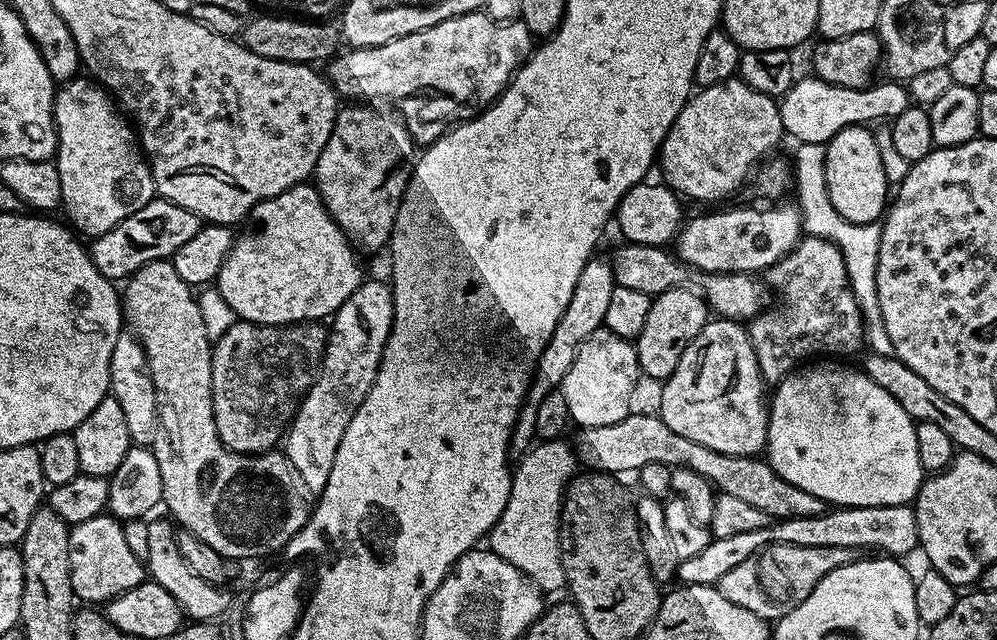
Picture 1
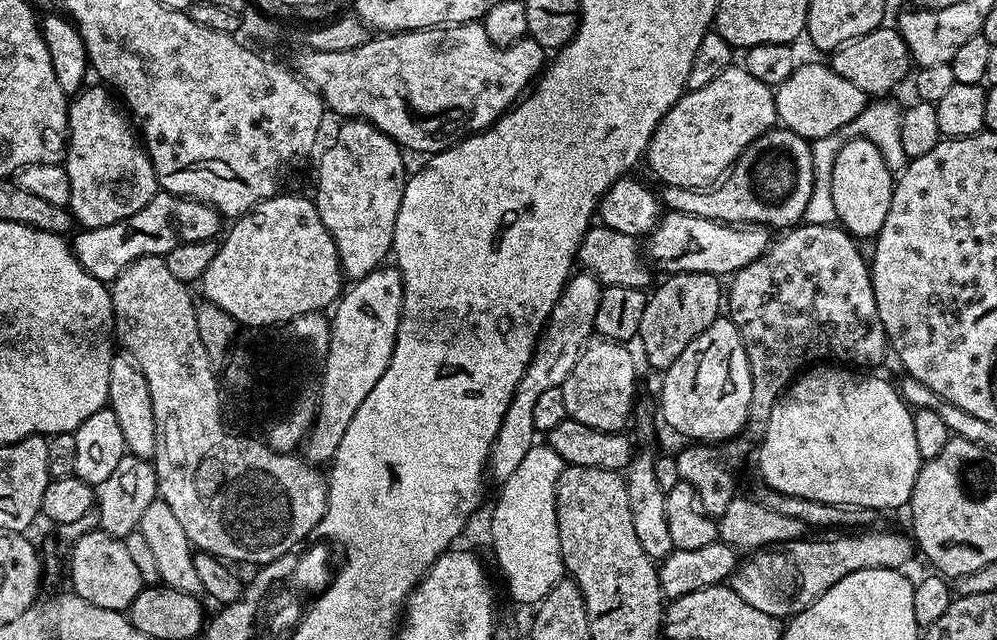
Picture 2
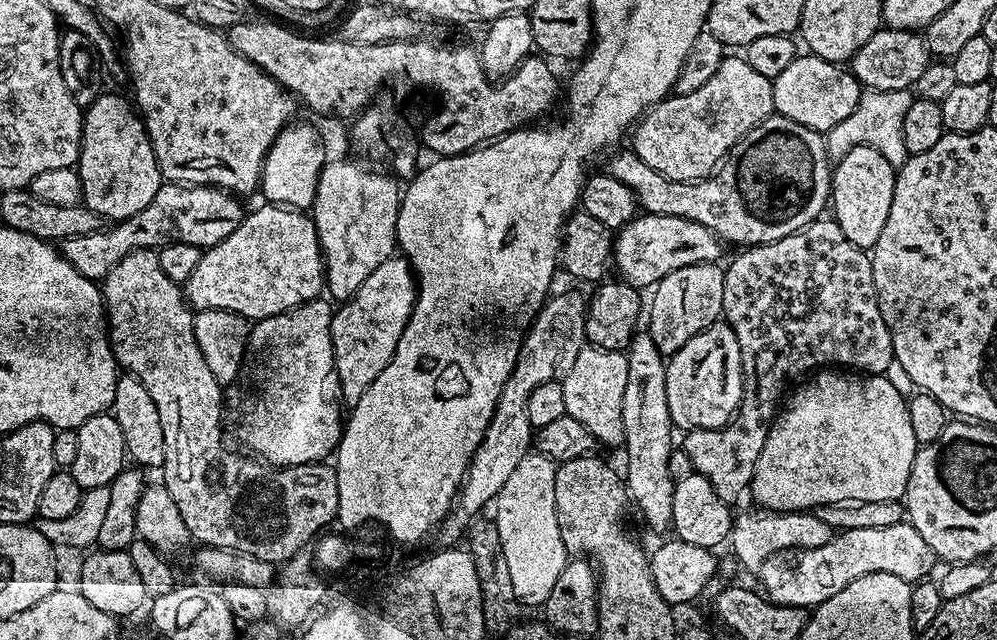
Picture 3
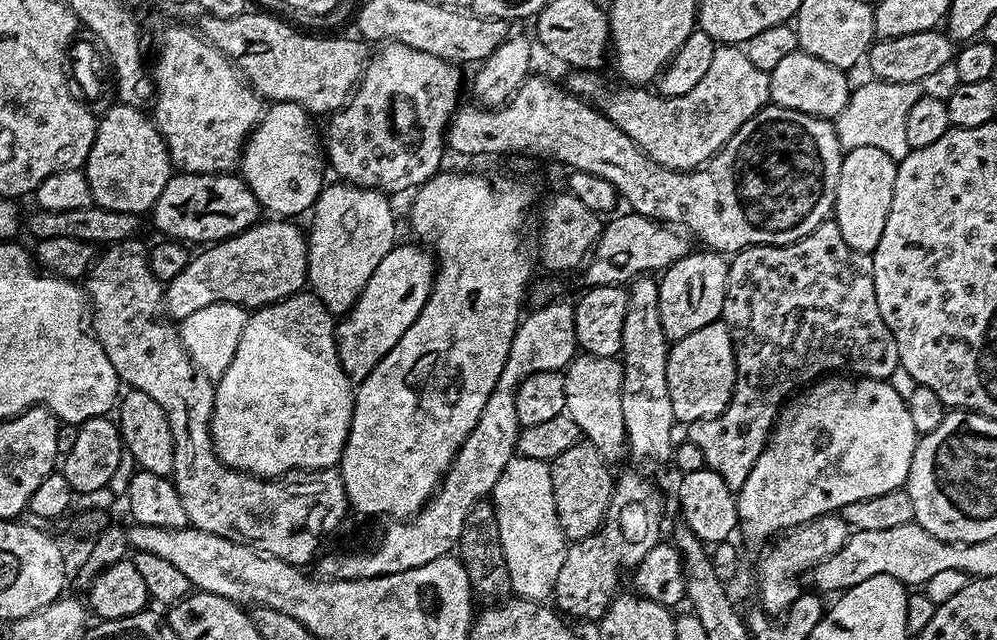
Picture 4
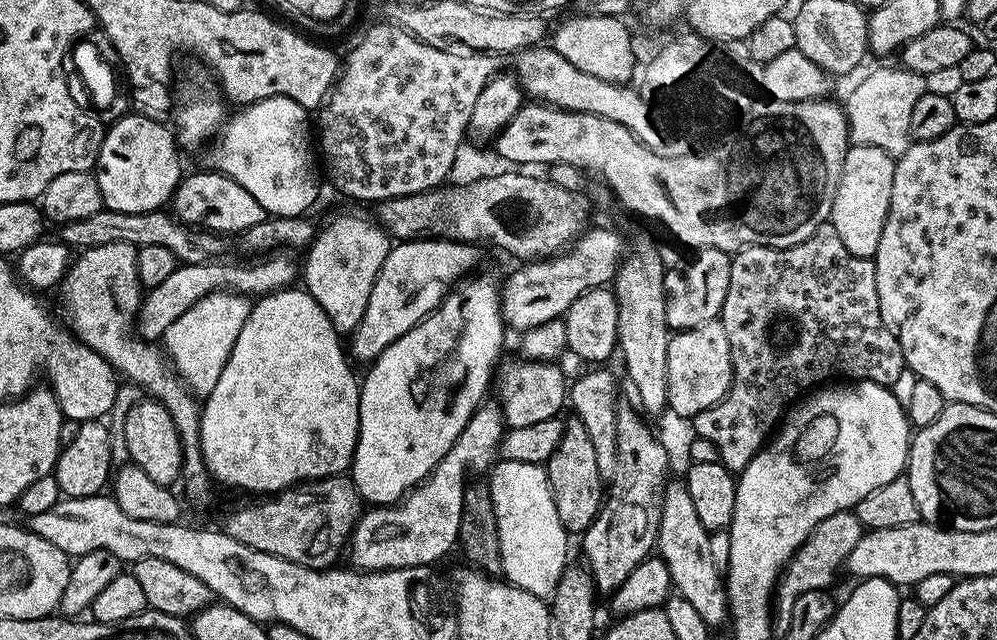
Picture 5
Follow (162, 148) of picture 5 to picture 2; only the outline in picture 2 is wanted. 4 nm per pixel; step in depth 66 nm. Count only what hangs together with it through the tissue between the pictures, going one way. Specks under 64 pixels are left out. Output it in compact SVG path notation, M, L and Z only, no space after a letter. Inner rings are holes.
M85 87L75 97L77 100L73 99L68 105L68 147L62 163L70 178L70 215L81 229L110 226L122 218L130 218L130 214L138 214L138 210L142 210L142 206L146 206L146 202L150 202L150 198L158 191L152 159L148 156L137 129L122 111L117 97L107 87L99 87Z

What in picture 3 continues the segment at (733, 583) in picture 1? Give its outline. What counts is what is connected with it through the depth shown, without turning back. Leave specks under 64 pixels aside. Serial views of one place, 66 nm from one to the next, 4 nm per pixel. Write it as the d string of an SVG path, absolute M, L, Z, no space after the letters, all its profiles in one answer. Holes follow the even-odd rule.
M901 522L894 526L867 530L836 532L826 546L791 548L776 552L759 565L763 595L774 604L815 609L816 605L834 598L850 582L866 578L866 574L894 574L909 582L919 582L929 575L938 558L926 546L922 534L914 526Z

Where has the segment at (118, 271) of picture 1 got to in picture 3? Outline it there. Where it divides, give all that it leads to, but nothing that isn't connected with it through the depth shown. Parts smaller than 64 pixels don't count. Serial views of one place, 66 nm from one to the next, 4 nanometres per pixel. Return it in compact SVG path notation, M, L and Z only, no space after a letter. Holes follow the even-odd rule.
M164 182L161 183L158 194L154 194L154 198L150 198L150 206L138 210L138 214L119 221L113 226L101 227L100 231L94 234L82 234L82 238L61 240L58 247L60 253L64 255L64 260L70 262L70 266L74 266L74 270L78 270L78 274L100 282L103 281L104 275L123 256L130 254L134 250L142 250L143 248L159 250L166 247L167 244L173 244L179 240L190 242L190 246L198 246L201 250L213 248L215 244L222 242L222 238L230 238L230 234L234 234L234 230L238 230L238 226L244 221L246 208L240 205L240 200L239 195L225 192L222 188L211 188L209 184L185 184L181 186L171 182Z

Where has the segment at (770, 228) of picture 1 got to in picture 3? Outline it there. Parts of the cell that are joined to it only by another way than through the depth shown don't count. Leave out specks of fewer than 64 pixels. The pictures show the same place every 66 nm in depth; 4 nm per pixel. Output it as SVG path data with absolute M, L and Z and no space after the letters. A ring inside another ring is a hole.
M653 212L635 216L615 233L611 263L619 279L641 290L651 289L666 274L682 270L682 266L710 264L719 261L722 241L706 226L690 218L674 218Z

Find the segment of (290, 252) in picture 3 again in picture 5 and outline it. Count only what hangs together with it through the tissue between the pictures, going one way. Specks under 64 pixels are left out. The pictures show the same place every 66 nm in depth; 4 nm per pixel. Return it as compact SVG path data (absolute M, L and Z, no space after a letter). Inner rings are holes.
M276 250L263 258L249 259L252 260L249 264L244 260L228 260L229 258L207 260L201 264L180 264L174 270L174 274L169 274L160 285L147 289L146 295L141 299L140 312L136 315L137 336L149 342L159 341L164 332L170 330L170 326L174 326L174 322L178 322L178 318L182 318L182 314L186 314L186 310L190 310L190 306L194 306L194 302L206 298L211 292L240 292L249 298L259 298L268 295L269 292L278 292L282 288L289 287L295 281L292 280L295 276L297 279L298 264L297 261L295 264L288 256L291 255L287 251Z

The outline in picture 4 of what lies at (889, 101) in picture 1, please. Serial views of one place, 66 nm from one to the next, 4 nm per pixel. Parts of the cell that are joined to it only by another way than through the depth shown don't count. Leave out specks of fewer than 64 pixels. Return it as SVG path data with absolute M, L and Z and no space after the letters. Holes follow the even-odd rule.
M797 51L782 58L778 66L770 73L771 103L782 106L786 110L802 110L802 114L834 118L848 105L850 95L849 73L843 68L835 68L822 58L814 58L810 54Z

